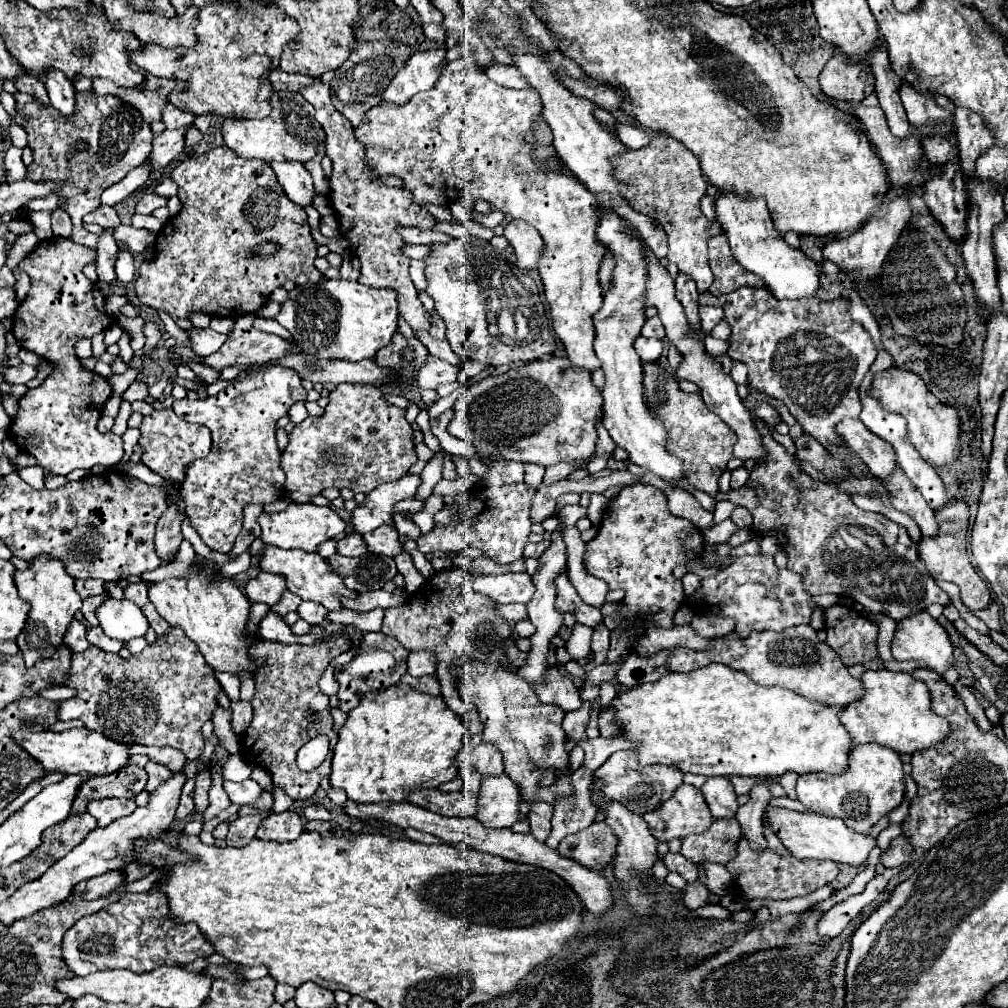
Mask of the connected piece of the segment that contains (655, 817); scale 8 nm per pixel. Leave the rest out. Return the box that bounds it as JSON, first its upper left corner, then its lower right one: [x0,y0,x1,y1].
[643,784,713,842]

